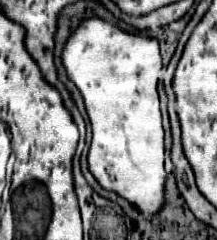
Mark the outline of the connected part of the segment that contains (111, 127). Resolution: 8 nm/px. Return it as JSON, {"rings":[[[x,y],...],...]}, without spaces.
{"rings":[[[92,18],[84,20],[80,28],[68,38],[62,62],[66,66],[68,78],[78,86],[78,90],[84,96],[86,112],[92,124],[92,146],[88,154],[90,172],[106,190],[120,194],[140,212],[156,214],[164,204],[164,180],[166,180],[164,130],[162,130],[160,100],[156,92],[156,84],[162,72],[158,40],[126,34],[118,26],[112,26],[100,18]]]}

